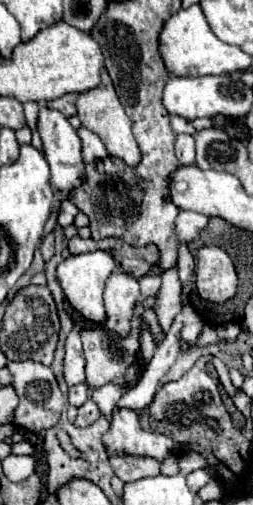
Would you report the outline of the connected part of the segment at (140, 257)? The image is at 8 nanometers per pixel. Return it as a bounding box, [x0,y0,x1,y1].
[68,236,158,278]

